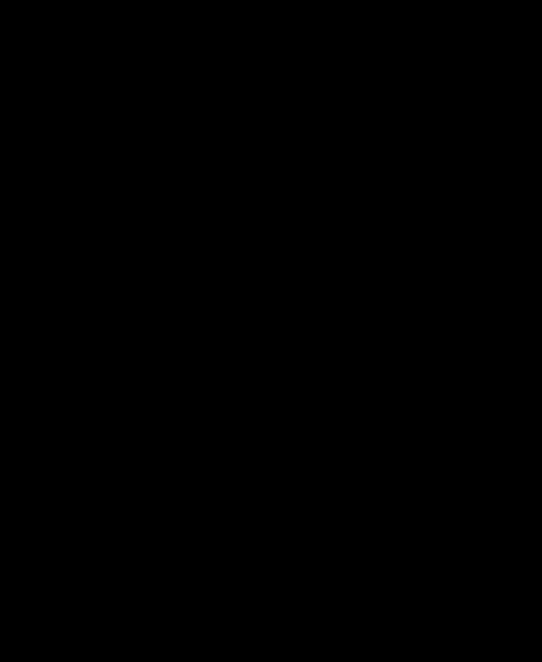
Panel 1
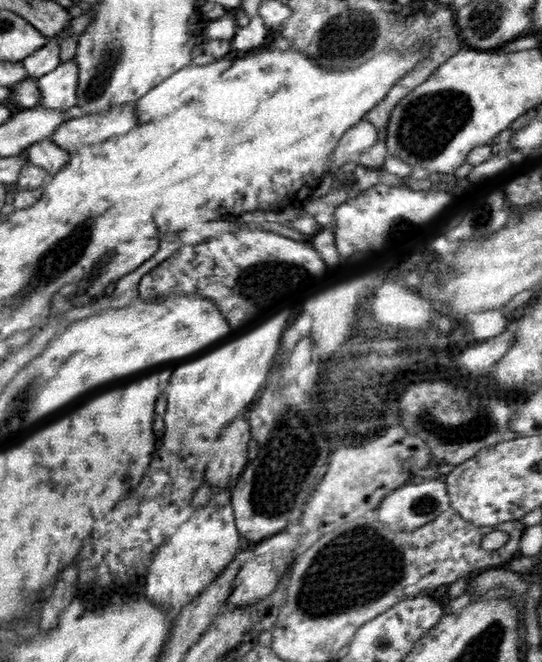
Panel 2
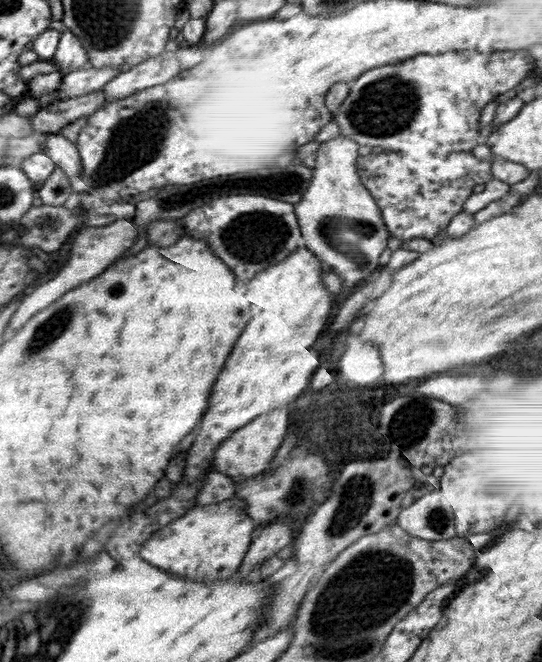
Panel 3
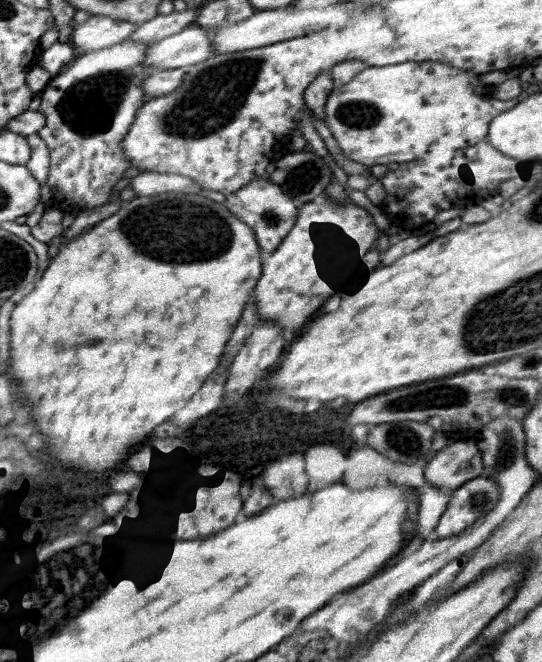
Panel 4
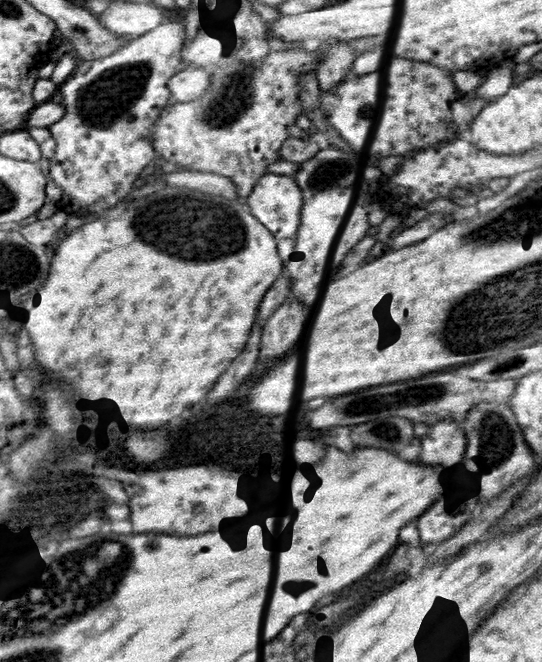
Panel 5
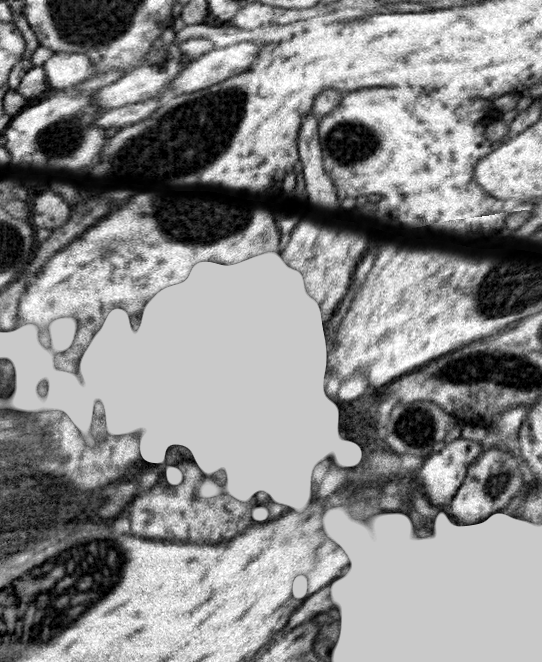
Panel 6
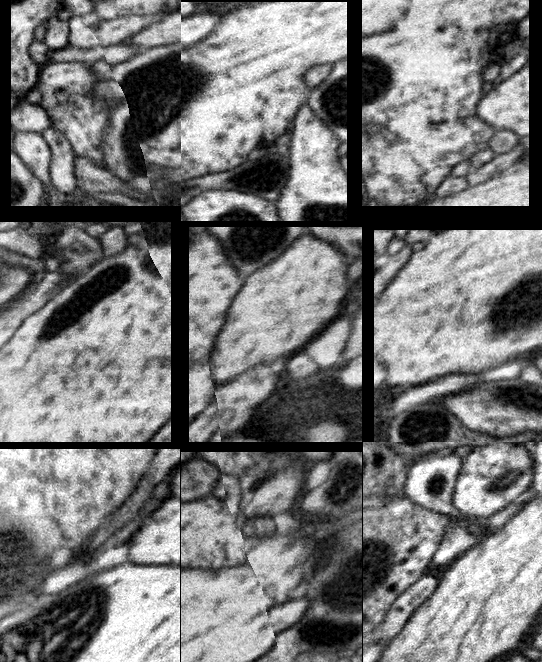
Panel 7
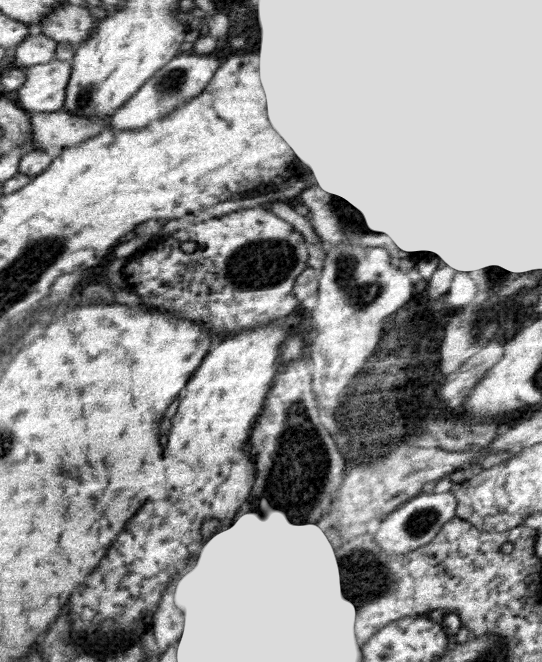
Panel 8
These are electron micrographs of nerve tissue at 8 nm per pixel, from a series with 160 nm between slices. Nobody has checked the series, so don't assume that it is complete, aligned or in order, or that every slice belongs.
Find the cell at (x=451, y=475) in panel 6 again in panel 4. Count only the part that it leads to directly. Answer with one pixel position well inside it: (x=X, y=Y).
(x=460, y=462)

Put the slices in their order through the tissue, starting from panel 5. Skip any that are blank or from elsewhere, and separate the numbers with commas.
5, 4, 6, 7, 3, 2, 8

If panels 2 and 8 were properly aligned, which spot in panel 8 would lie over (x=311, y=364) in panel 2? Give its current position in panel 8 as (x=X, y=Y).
(x=320, y=381)

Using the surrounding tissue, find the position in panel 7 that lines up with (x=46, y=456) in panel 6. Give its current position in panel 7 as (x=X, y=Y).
(x=24, y=485)

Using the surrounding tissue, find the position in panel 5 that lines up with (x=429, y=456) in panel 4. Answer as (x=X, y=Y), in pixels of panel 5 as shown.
(x=416, y=454)

